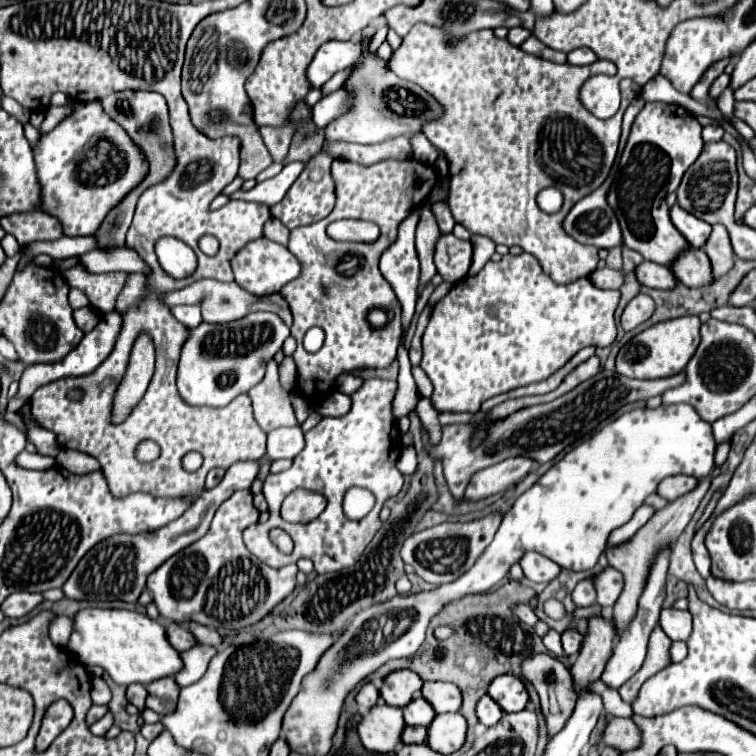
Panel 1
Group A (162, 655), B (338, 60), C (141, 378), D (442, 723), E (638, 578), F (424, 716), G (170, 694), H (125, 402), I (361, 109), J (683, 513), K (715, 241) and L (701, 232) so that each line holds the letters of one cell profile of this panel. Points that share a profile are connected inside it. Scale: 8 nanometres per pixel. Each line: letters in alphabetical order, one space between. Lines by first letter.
A
B
C H
D
E J
F
G
I
K
L

